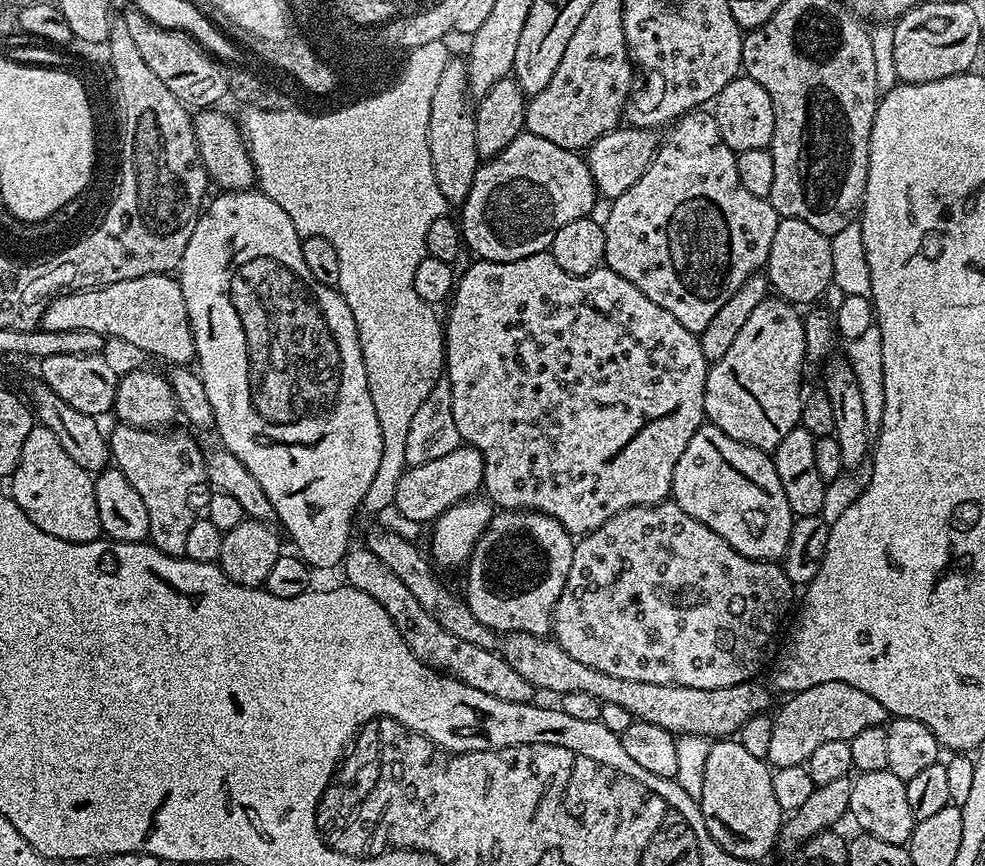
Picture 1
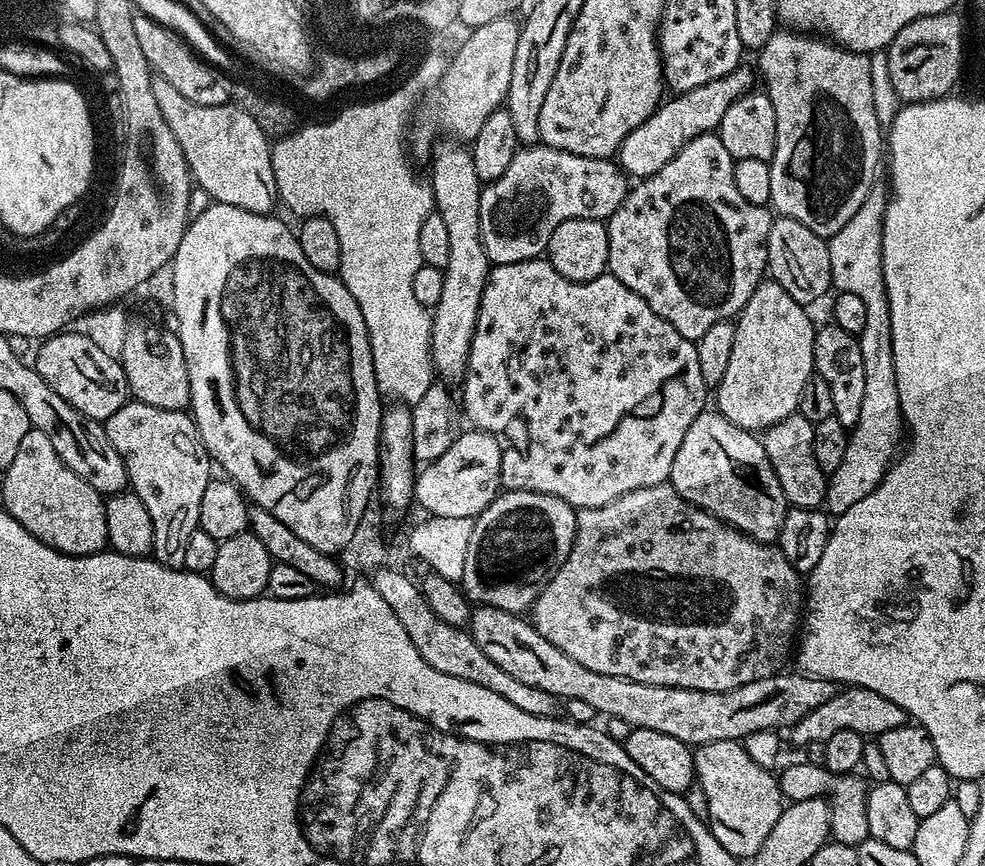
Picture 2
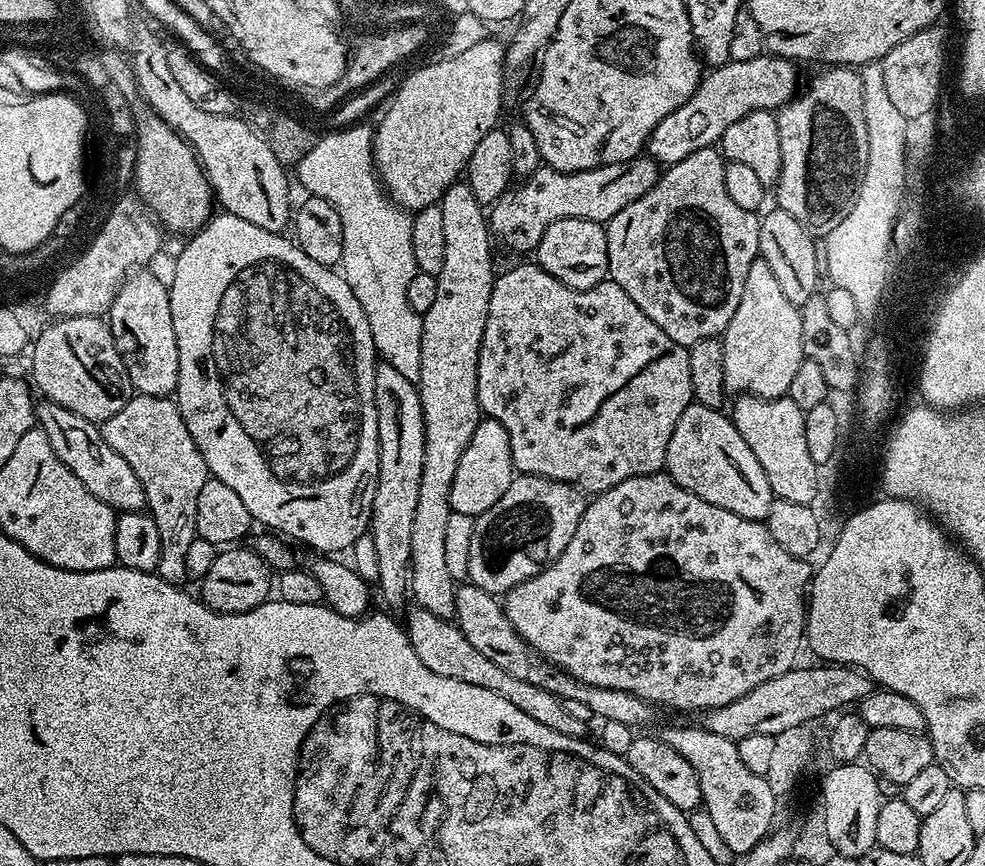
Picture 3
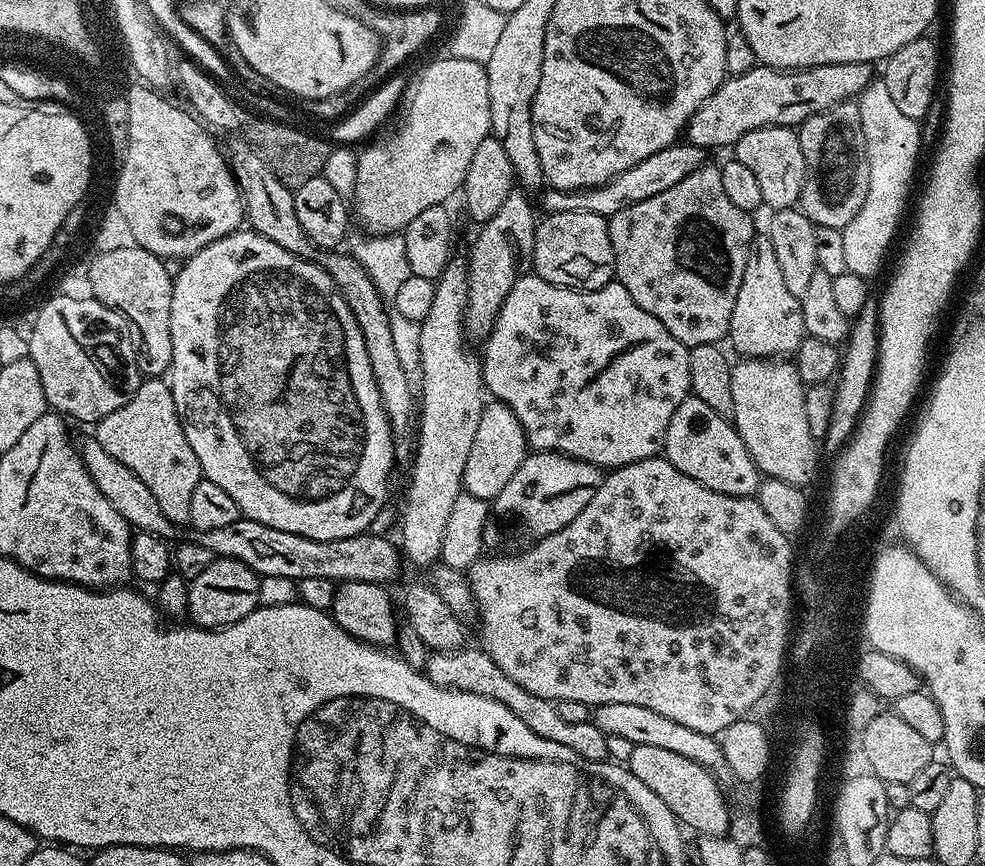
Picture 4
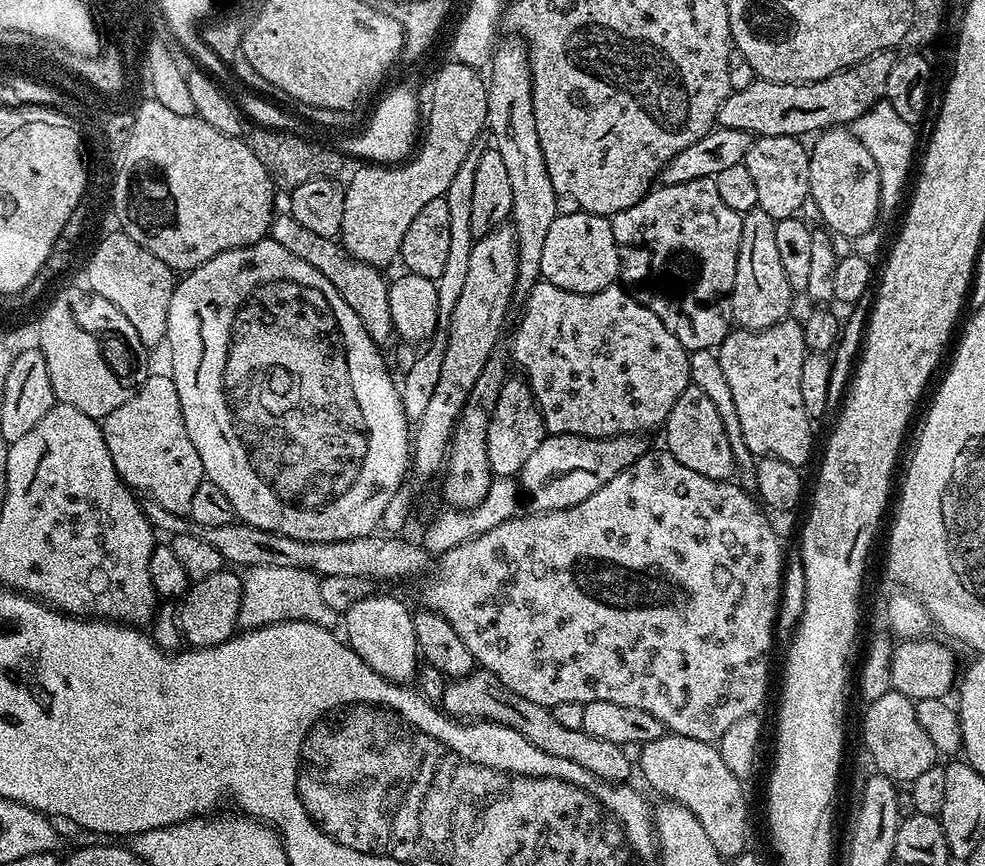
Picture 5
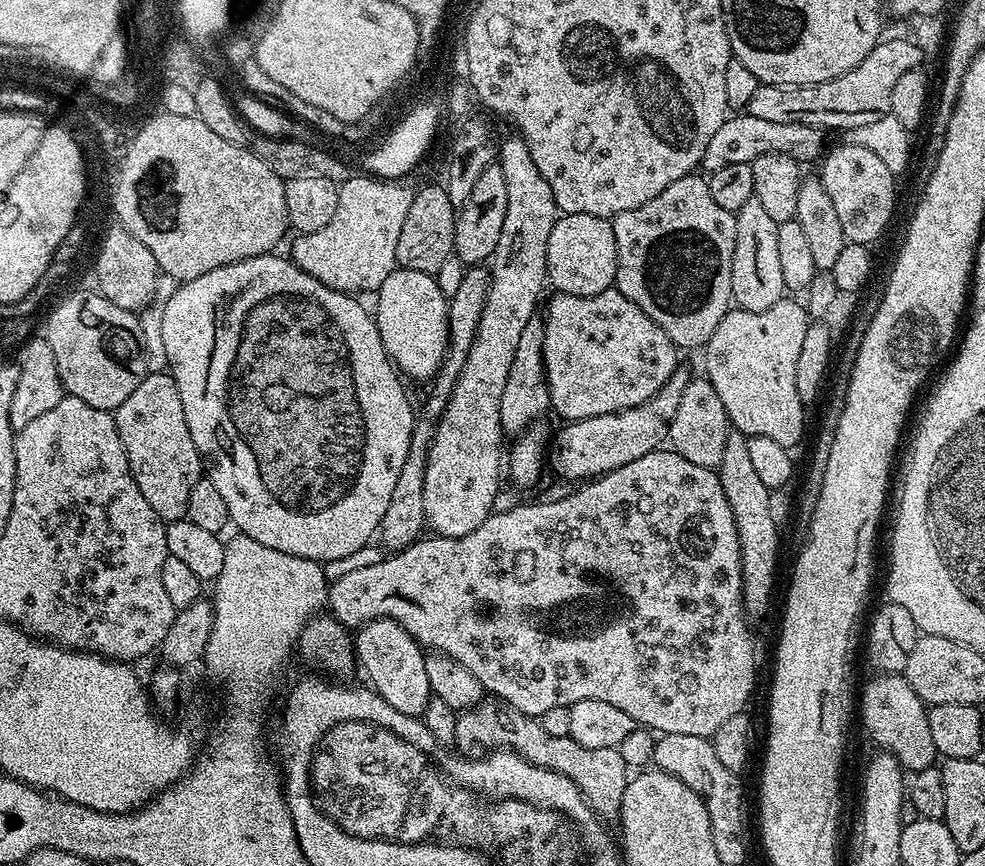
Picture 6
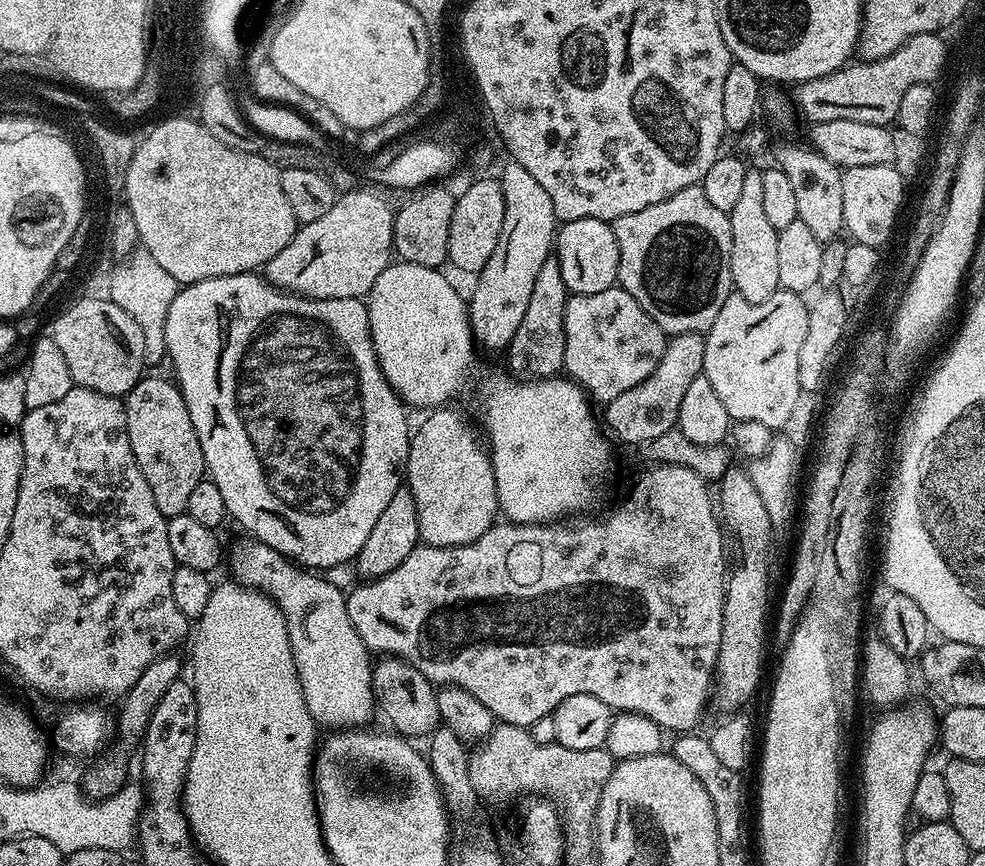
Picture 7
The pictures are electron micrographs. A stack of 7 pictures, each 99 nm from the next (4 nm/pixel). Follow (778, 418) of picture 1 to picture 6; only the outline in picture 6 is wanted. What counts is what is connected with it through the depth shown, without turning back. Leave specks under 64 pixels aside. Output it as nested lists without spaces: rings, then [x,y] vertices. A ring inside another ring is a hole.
[[[752,199],[735,214],[736,241],[732,263],[732,299],[735,307],[747,312],[770,310],[779,300],[785,299],[782,266],[778,259],[778,224],[766,214],[762,202]]]

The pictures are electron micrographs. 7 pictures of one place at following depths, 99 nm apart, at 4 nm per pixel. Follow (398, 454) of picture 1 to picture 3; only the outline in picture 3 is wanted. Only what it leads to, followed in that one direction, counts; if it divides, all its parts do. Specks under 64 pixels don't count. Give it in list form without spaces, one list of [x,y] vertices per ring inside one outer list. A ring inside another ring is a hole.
[[[366,124],[333,130],[330,139],[312,147],[295,165],[294,176],[296,172],[307,195],[326,198],[342,218],[342,275],[370,322],[377,357],[416,382],[422,362],[422,316],[406,298],[406,286],[417,274],[410,246],[412,216],[385,192],[372,161],[373,129]]]

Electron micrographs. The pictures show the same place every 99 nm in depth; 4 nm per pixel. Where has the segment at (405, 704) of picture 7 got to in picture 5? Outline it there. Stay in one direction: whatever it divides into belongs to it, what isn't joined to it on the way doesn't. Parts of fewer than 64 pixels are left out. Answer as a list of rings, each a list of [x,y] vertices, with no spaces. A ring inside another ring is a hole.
[[[373,594],[354,602],[342,613],[343,635],[348,647],[354,650],[382,678],[395,684],[411,685],[418,671],[420,647],[414,638],[413,609],[407,608],[396,596]],[[348,635],[348,636],[347,636]]]

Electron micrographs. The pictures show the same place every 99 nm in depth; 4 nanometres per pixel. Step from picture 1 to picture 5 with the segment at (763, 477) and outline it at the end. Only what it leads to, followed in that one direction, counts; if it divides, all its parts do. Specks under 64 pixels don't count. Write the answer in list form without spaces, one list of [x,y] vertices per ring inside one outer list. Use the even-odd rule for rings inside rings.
[[[691,386],[682,390],[678,402],[674,402],[674,410],[670,410],[662,432],[668,435],[667,451],[678,458],[682,466],[690,466],[690,470],[706,474],[706,478],[726,481],[733,479],[736,463],[730,450],[730,438],[726,438],[722,418],[718,418],[718,410],[714,407],[714,402],[710,402],[706,390]]]

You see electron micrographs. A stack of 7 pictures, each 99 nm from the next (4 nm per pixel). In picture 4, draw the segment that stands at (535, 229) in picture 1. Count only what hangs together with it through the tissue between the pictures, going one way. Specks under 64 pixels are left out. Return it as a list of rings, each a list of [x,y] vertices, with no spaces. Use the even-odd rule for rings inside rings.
[[[687,142],[671,144],[666,150],[658,150],[658,154],[650,154],[650,158],[642,158],[638,166],[630,166],[630,170],[622,170],[610,182],[599,184],[596,188],[585,188],[583,192],[557,192],[548,190],[543,193],[545,213],[550,212],[589,212],[610,218],[625,204],[646,202],[646,198],[654,198],[654,194],[662,194],[662,190],[670,190],[674,182],[682,182],[686,174],[692,174],[706,163],[705,149]]]

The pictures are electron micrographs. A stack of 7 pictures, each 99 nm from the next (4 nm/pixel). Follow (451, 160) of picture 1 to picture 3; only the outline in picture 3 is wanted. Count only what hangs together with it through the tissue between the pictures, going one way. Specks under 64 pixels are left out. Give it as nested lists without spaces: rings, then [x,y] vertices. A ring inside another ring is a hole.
[[[466,182],[449,186],[440,199],[446,241],[446,258],[442,270],[436,275],[438,290],[430,310],[422,313],[422,362],[418,387],[422,398],[424,434],[426,448],[422,462],[422,482],[418,486],[418,504],[414,510],[414,527],[410,533],[410,596],[415,607],[425,608],[435,616],[448,618],[456,610],[457,581],[453,580],[445,559],[445,539],[447,520],[453,514],[450,506],[450,490],[454,480],[454,470],[462,458],[462,450],[474,438],[474,430],[479,426],[482,413],[478,402],[478,354],[482,346],[482,334],[486,330],[486,318],[490,310],[492,293],[492,244],[494,237],[490,231],[490,220],[485,205],[474,198],[474,190]]]

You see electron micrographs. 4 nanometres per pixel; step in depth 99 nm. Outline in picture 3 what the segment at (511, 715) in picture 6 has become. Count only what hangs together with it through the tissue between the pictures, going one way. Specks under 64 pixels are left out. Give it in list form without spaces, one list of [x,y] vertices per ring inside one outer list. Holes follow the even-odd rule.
[[[415,606],[407,609],[407,616],[406,631],[410,646],[414,654],[418,654],[422,666],[434,670],[434,674],[442,674],[442,678],[458,678],[458,682],[470,682],[470,686],[482,686],[482,690],[494,690],[494,694],[518,706],[522,714],[542,722],[542,726],[550,726],[550,730],[558,730],[558,734],[581,738],[589,735],[589,725],[571,716],[560,697],[550,694],[550,690],[542,690],[542,686],[534,686],[534,682],[522,682],[522,678],[506,674],[502,666],[490,662],[490,658],[485,658],[483,654],[478,654],[478,650],[474,650],[474,646],[466,642],[462,630],[451,619],[435,616],[433,612]]]

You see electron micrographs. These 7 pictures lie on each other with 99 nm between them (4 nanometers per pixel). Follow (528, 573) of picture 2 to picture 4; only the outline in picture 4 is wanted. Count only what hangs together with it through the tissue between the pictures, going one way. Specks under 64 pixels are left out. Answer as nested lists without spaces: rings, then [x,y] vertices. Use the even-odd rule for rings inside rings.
[[[537,452],[524,457],[522,466],[514,470],[514,478],[506,482],[502,494],[491,501],[488,520],[484,528],[484,545],[489,553],[501,550],[530,548],[551,532],[562,530],[594,498],[596,487],[604,480],[605,473],[590,462],[563,456],[561,452]]]

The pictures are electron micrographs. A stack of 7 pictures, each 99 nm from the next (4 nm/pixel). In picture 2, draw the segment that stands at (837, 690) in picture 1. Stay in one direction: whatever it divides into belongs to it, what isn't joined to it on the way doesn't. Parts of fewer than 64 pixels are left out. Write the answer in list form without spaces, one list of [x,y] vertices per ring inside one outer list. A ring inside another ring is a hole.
[[[848,686],[836,691],[820,706],[814,706],[814,710],[810,710],[797,724],[792,725],[790,735],[796,744],[820,746],[823,745],[826,738],[830,738],[830,734],[838,734],[838,730],[854,730],[862,737],[878,738],[882,734],[886,734],[886,730],[894,730],[894,726],[902,726],[909,723],[909,720],[908,715],[902,710],[902,706],[890,702],[890,698],[882,698],[882,694],[878,694],[874,690]]]

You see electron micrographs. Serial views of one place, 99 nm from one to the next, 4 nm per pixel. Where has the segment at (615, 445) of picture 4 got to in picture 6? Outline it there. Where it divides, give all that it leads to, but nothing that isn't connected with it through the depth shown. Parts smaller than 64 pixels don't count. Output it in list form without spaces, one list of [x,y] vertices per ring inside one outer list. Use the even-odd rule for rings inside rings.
[[[614,286],[606,289],[602,294],[594,294],[593,296],[571,296],[562,292],[553,295],[553,297],[553,300],[548,304],[548,309],[545,312],[543,309],[542,312],[544,321],[544,373],[548,379],[548,402],[551,411],[553,413],[556,411],[561,416],[561,421],[585,420],[586,418],[594,418],[598,414],[621,412],[654,398],[654,394],[658,394],[658,390],[662,390],[662,386],[666,386],[666,382],[678,367],[676,343],[670,338],[670,334],[666,334],[666,330],[662,330],[662,326],[658,326],[658,322],[654,322],[654,318],[650,318],[637,304],[630,302],[630,298],[626,298]]]

